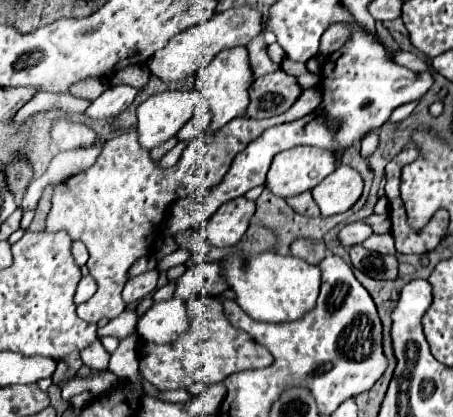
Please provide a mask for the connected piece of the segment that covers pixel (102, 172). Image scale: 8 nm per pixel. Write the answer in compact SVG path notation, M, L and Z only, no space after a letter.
M312 86L302 92L302 96L296 100L296 106L292 106L286 114L266 120L236 118L230 122L230 126L224 126L220 134L210 136L202 132L186 146L180 160L166 170L162 170L158 162L150 158L150 152L138 144L136 130L130 130L106 141L94 166L56 182L52 208L46 216L46 232L66 230L72 240L84 242L90 252L86 266L98 282L96 294L78 306L78 316L94 324L100 318L112 320L120 316L126 310L120 294L128 280L128 270L138 258L152 252L154 236L158 234L168 208L196 190L210 190L212 186L218 186L236 154L240 154L264 130L304 118L312 114L316 106L320 106L320 88Z

